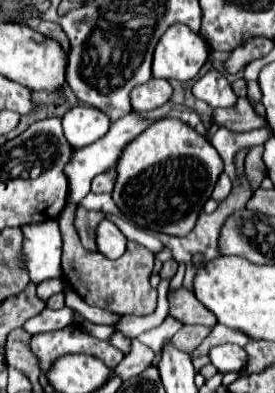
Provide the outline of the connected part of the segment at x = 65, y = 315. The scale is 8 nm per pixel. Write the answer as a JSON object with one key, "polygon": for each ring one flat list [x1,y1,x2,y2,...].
{"polygon":[[64,307,64,309,58,309,58,311,52,311,52,309,44,309,40,315,36,315,32,321,28,321,24,325,24,329,32,335,36,333,42,333,42,331,56,331,58,329,64,329,66,325,72,323,72,317,74,317,74,311]]}

